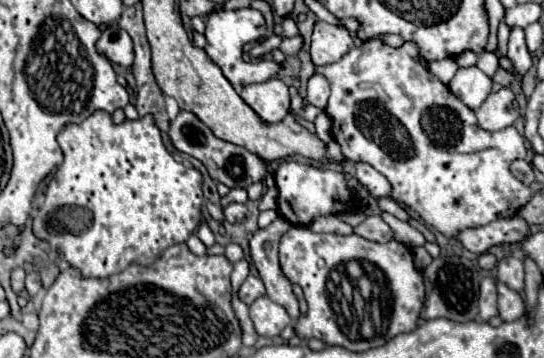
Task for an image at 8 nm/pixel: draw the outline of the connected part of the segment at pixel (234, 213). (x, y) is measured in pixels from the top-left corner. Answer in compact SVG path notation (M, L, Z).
M229 204L227 208L223 208L223 214L225 214L227 222L237 224L237 222L243 222L245 220L247 208L245 208L245 204Z

